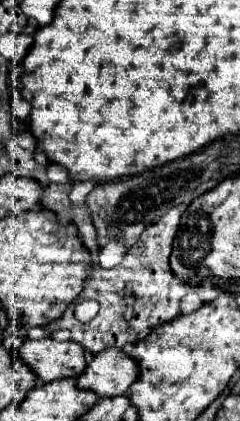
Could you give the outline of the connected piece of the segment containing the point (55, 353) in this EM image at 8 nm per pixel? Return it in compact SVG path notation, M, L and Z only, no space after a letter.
M51 337L25 341L17 353L43 383L55 379L77 379L85 367L85 349L75 341L55 341Z

